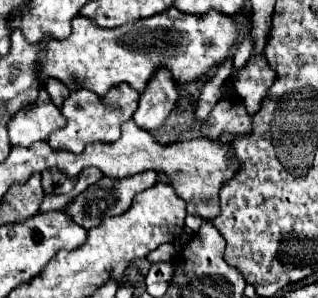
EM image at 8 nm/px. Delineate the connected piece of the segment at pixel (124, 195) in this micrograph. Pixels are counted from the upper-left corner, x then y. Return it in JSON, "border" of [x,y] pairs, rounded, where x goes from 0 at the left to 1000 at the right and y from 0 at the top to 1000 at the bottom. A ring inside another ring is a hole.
{"border":[[[447,574],[434,587],[396,594],[396,601],[346,601],[346,594],[321,594],[308,614],[283,621],[270,641],[258,641],[258,654],[239,654],[201,701],[208,721],[220,721],[220,735],[233,735],[233,748],[252,748],[252,762],[289,768],[302,762],[327,728],[352,728],[352,721],[384,721],[390,708],[409,701],[415,668],[440,648],[459,641],[465,628],[478,628],[497,607],[491,574]]]}

